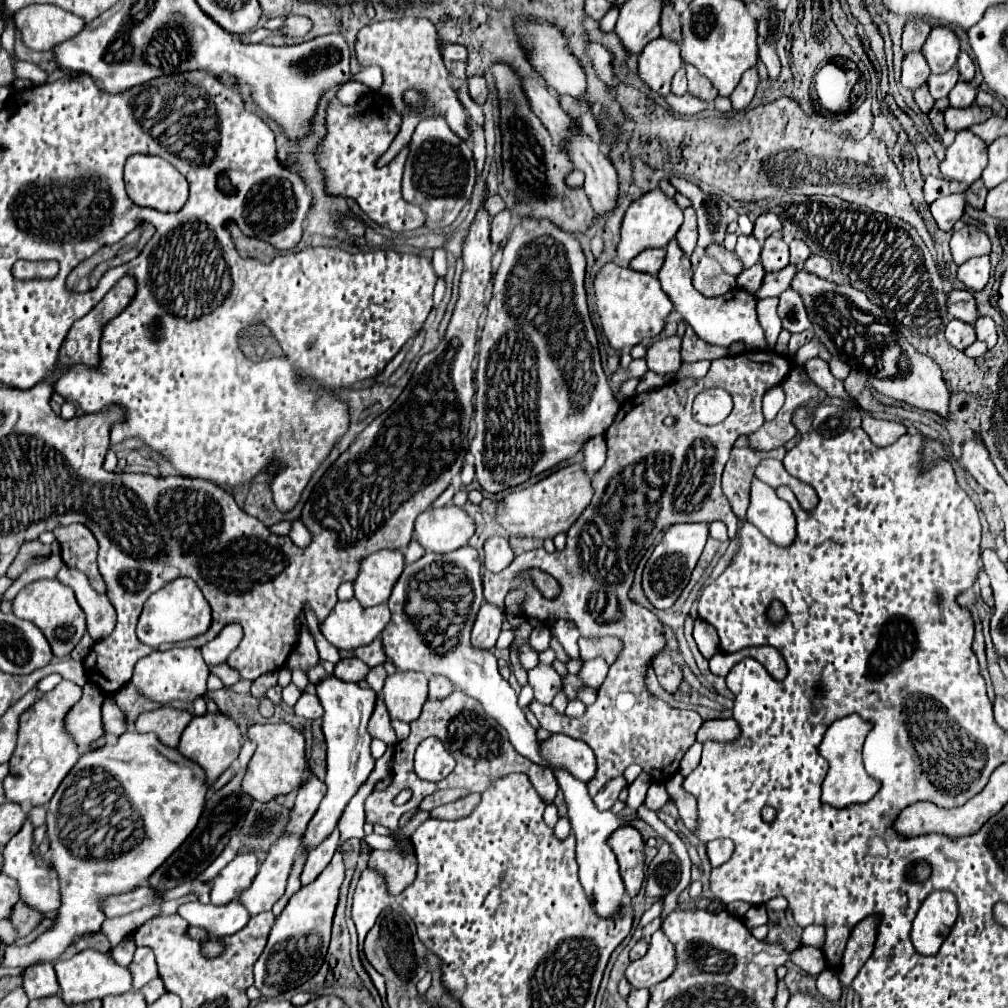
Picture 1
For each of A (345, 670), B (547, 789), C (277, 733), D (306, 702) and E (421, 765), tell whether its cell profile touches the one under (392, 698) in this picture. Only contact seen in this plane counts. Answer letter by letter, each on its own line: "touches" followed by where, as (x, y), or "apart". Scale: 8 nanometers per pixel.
A: apart
B: touches (420, 712)
C: apart
D: apart
E: apart

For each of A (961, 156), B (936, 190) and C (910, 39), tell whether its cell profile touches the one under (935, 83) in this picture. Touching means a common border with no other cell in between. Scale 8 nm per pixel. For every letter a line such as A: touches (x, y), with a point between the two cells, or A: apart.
A: apart
B: apart
C: apart

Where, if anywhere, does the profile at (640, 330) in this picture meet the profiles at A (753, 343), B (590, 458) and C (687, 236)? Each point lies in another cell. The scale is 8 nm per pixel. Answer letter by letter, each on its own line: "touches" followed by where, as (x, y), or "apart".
A: touches (665, 292)
B: apart
C: apart

